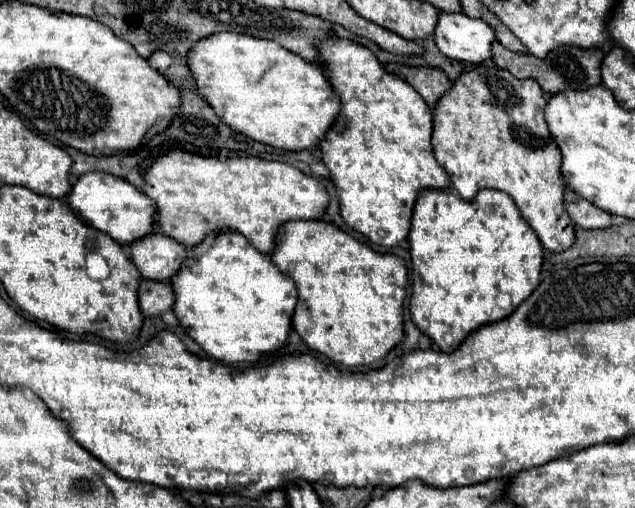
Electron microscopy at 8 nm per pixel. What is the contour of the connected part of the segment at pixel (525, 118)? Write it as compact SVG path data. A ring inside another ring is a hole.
M472 65L460 73L456 81L452 81L452 87L434 105L432 153L448 173L452 189L462 199L470 201L480 189L498 189L508 193L514 199L522 219L536 231L544 249L550 253L560 253L574 243L574 225L564 209L560 151L548 133L544 105L544 93L534 79L516 79L510 71L494 65Z

